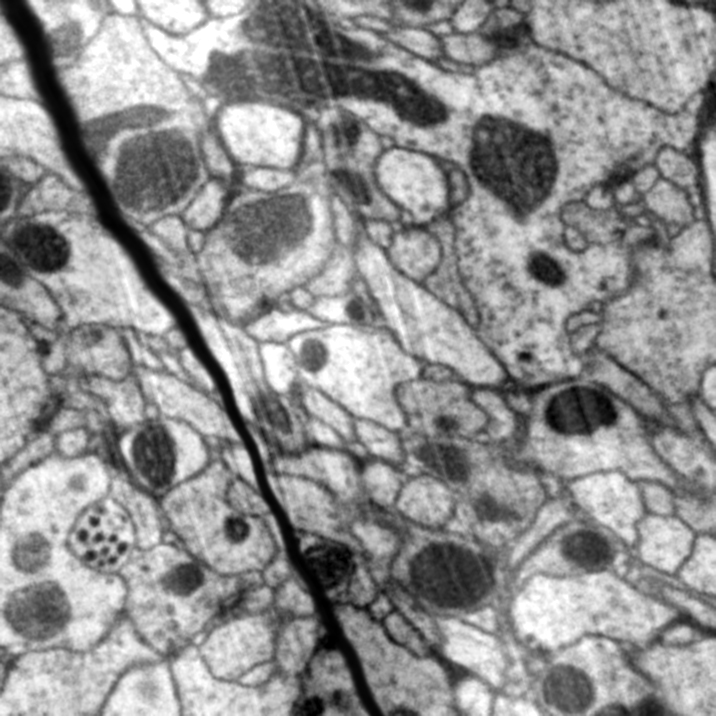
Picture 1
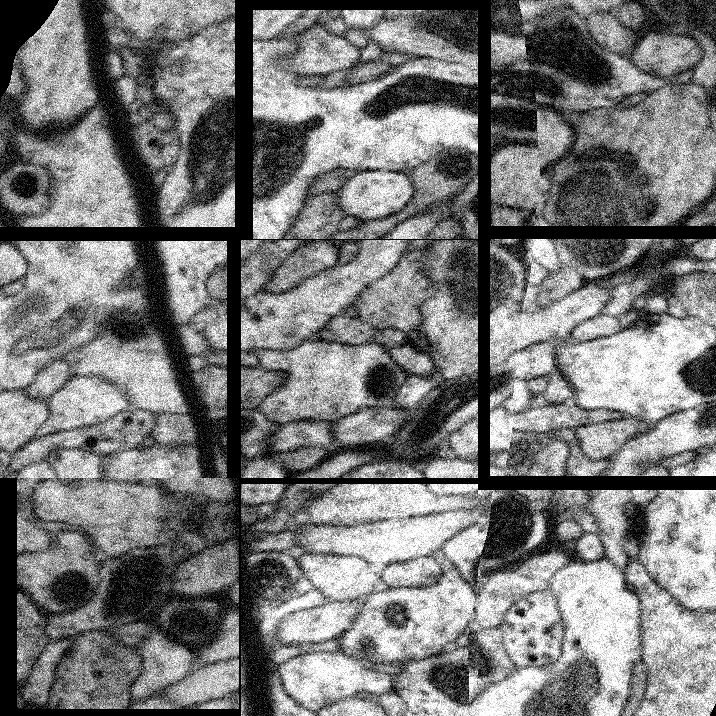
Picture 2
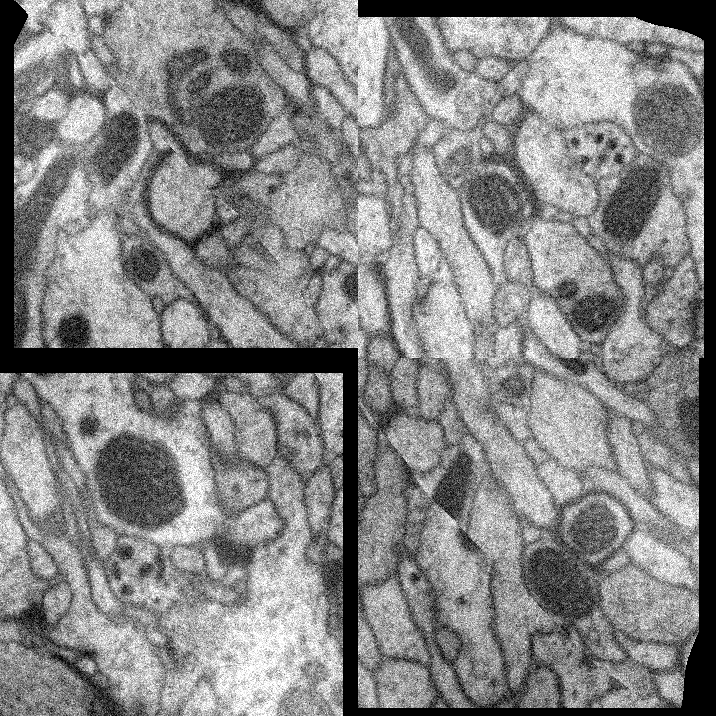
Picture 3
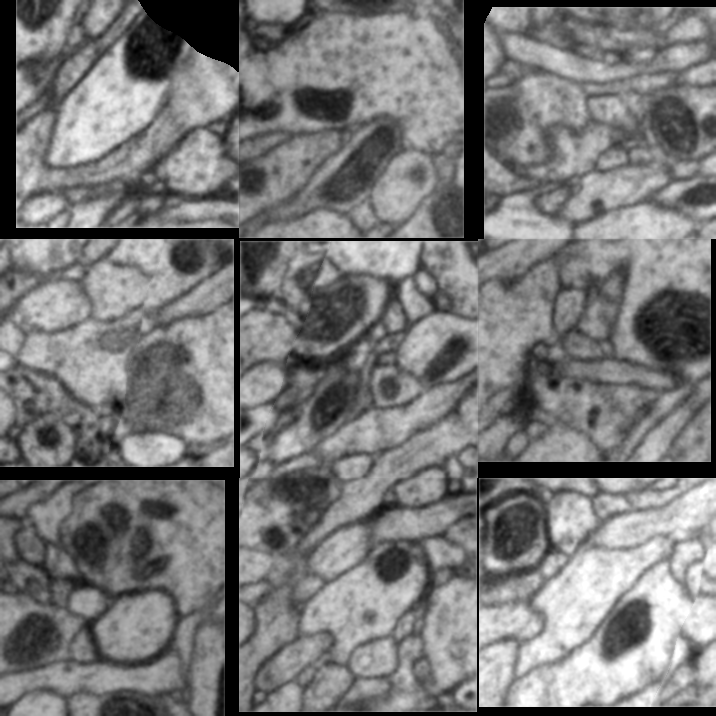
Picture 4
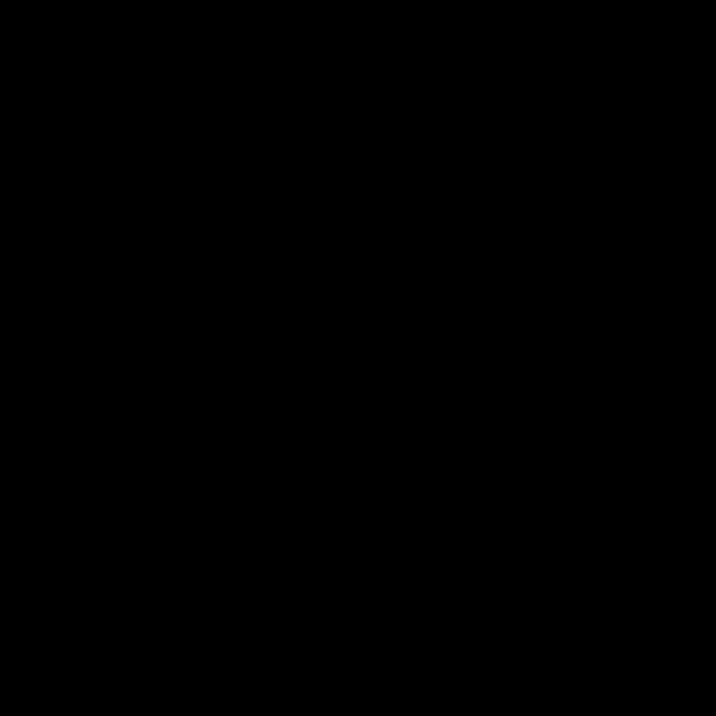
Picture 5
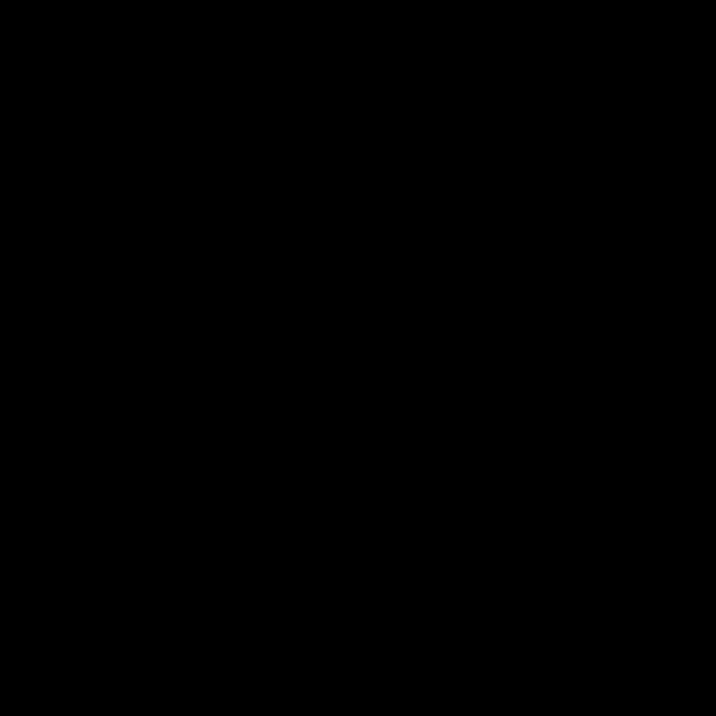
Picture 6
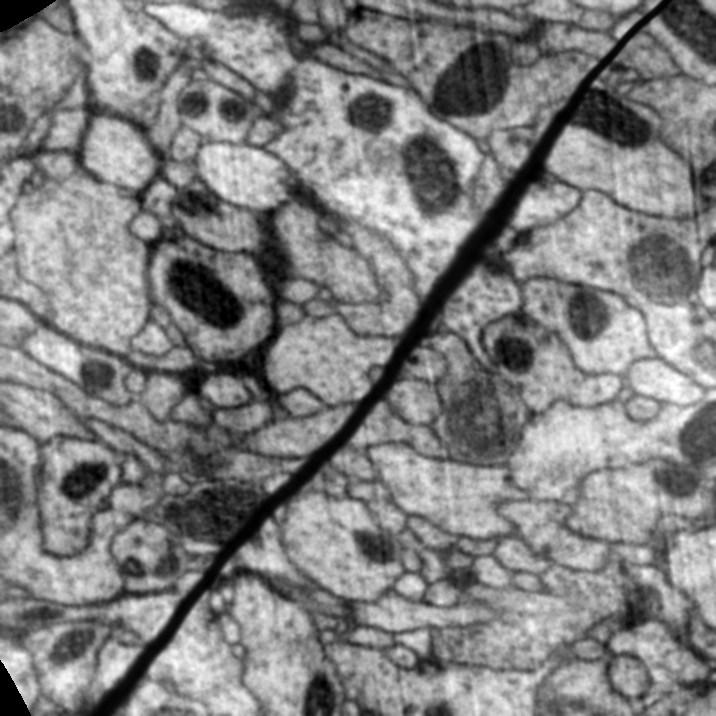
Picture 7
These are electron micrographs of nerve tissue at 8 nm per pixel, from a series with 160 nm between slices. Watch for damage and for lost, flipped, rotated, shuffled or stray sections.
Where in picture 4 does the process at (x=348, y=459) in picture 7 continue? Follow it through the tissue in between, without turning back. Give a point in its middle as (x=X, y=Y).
(x=244, y=564)

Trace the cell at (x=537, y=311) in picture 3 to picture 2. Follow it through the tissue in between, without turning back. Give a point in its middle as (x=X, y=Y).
(x=324, y=622)

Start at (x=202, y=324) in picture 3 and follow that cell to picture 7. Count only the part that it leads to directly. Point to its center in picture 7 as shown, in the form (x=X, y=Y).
(x=251, y=179)

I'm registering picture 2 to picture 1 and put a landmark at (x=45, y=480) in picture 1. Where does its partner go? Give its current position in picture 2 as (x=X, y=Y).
(x=603, y=599)

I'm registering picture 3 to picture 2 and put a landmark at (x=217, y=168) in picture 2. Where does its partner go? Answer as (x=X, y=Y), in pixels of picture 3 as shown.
(x=157, y=502)

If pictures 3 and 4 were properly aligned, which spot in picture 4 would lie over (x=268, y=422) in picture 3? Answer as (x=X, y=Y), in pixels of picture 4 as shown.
(x=391, y=697)

